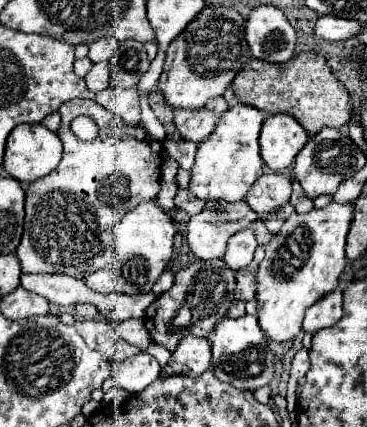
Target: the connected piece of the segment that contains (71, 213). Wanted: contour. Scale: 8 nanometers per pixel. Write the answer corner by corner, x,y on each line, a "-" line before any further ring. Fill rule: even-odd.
92,100
64,102
58,114
62,118
58,130
64,146
62,160
50,174
30,182
26,190
26,222
16,256
22,272
58,272
86,278
112,262
116,222
138,204
158,196
162,144
144,128
120,122
-
76,116
88,116
96,122
98,136
92,142
78,140
70,130

